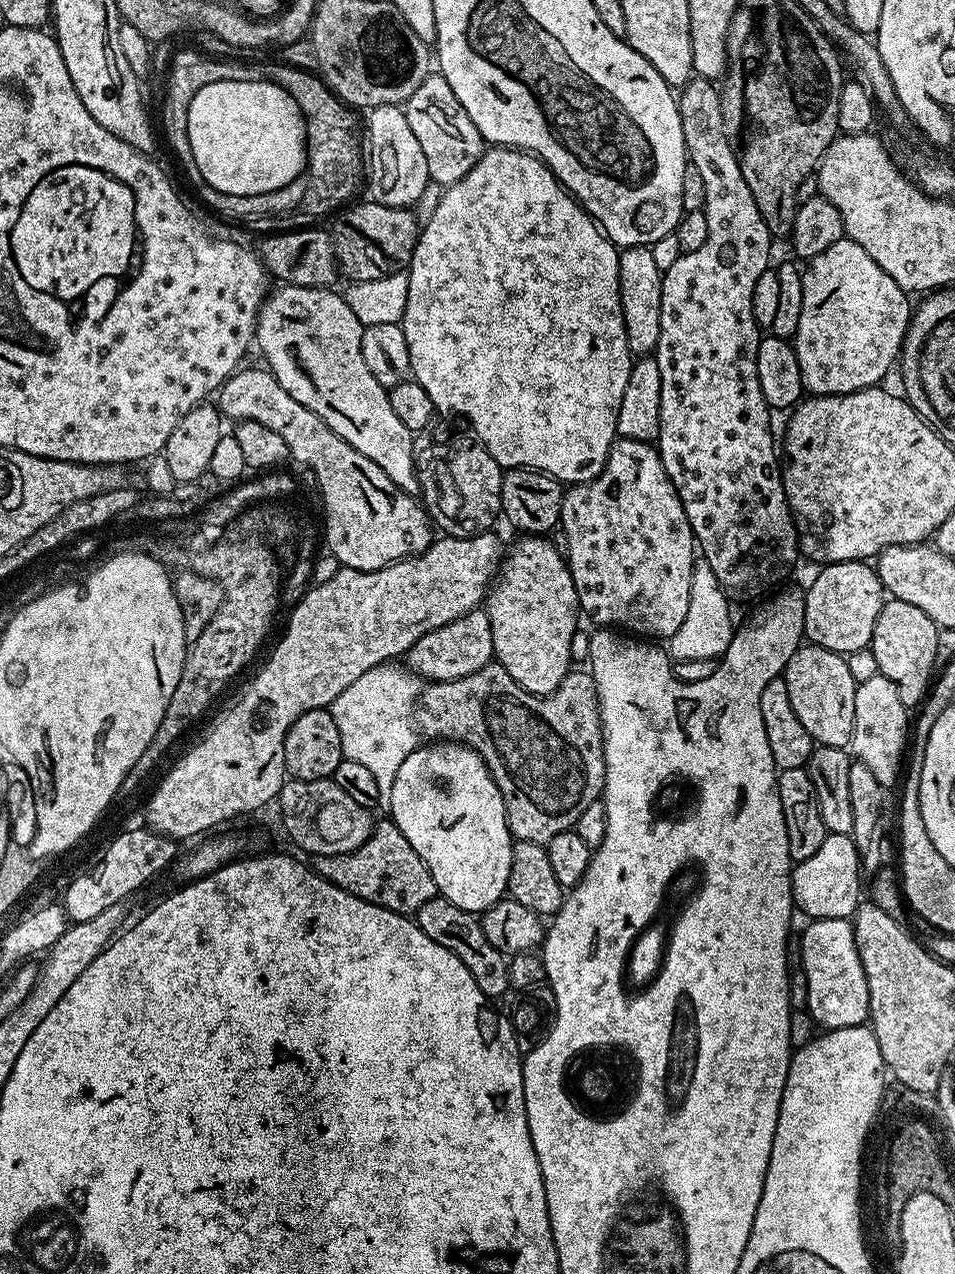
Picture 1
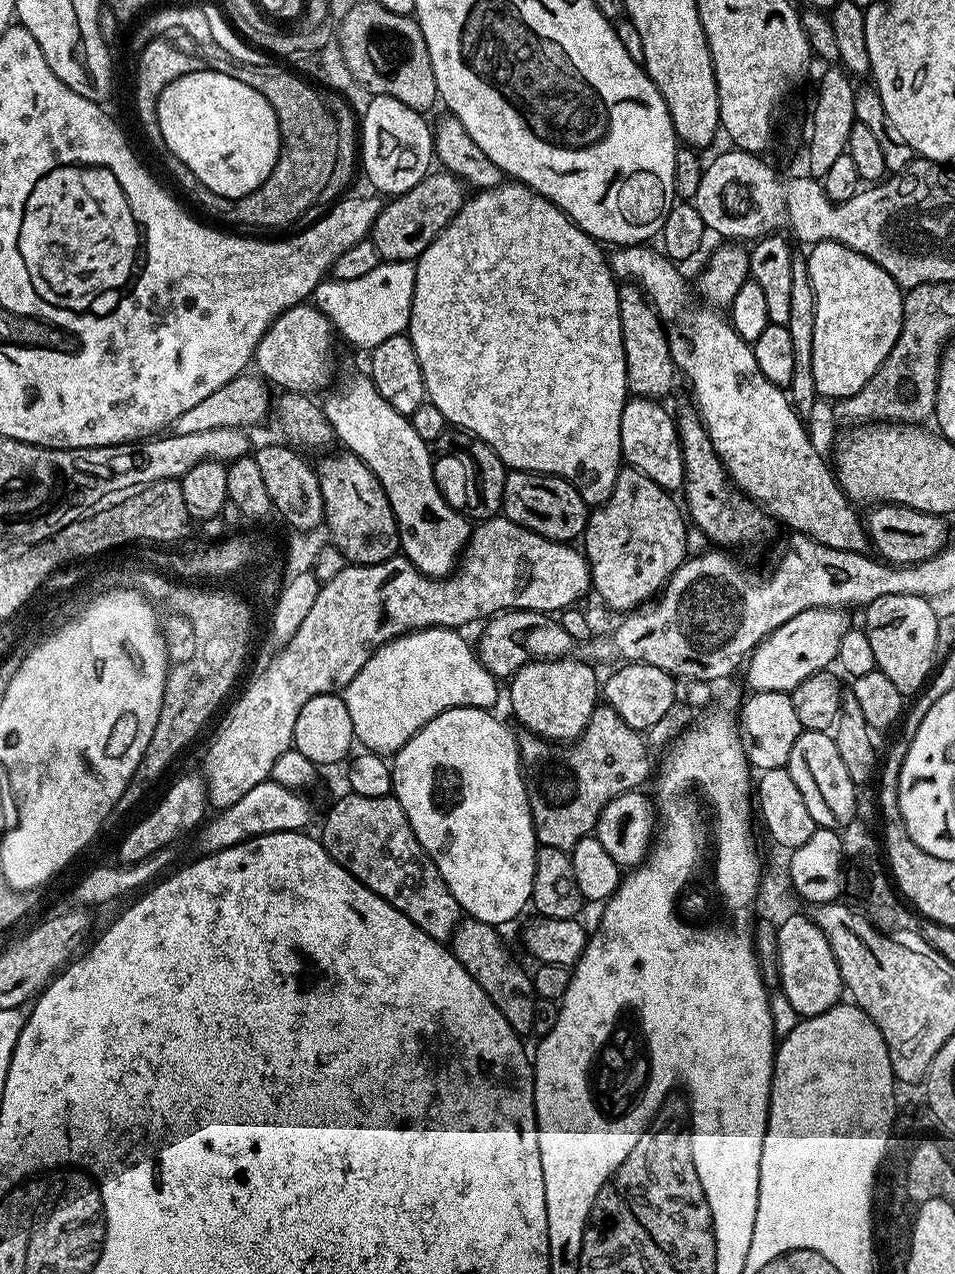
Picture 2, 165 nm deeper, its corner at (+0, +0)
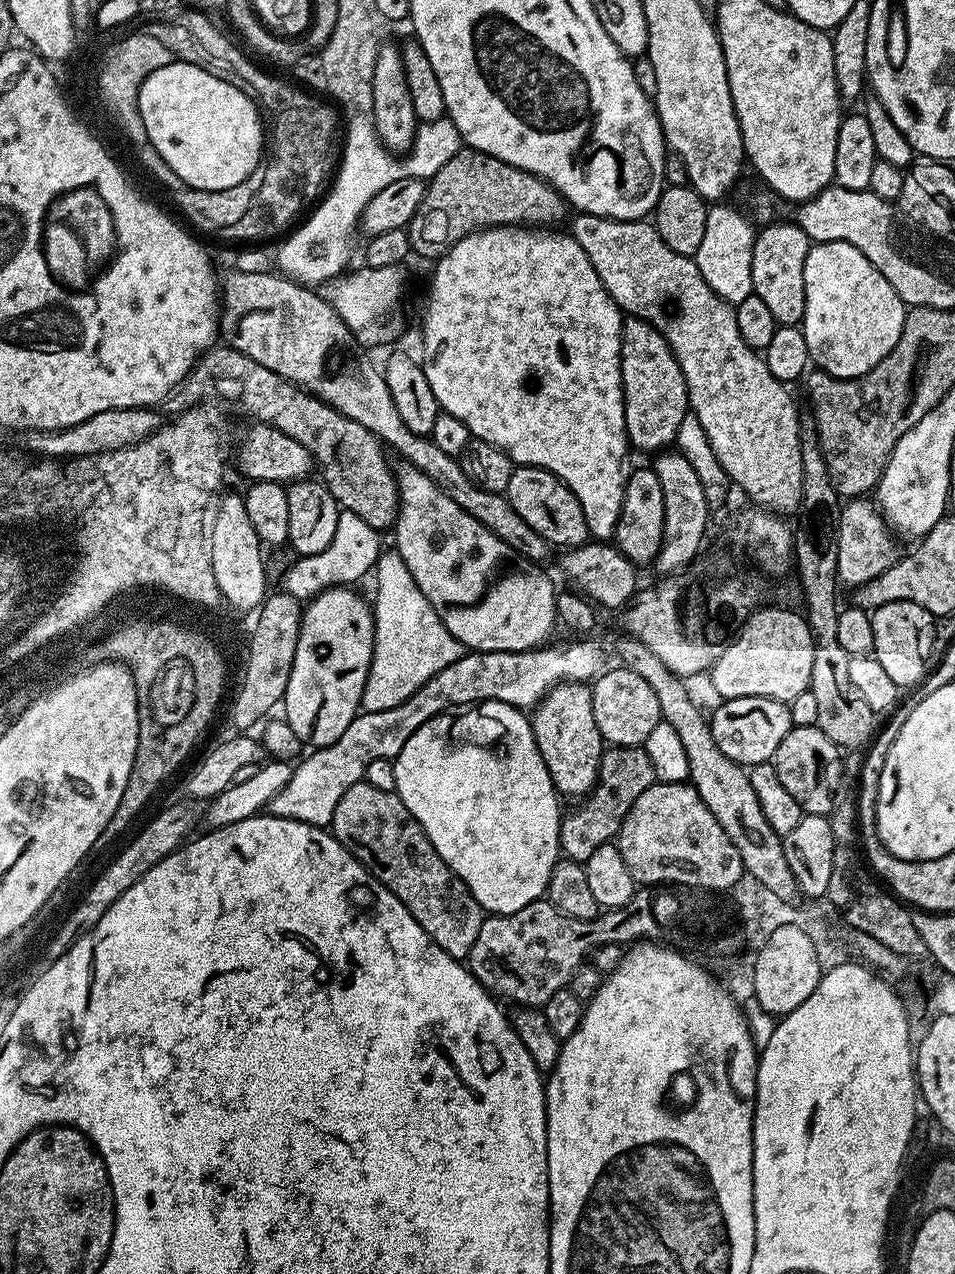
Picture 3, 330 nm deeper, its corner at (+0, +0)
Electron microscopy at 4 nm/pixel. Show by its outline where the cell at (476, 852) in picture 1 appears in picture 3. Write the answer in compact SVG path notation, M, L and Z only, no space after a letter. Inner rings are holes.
M485 700L453 716L430 718L430 722L410 734L392 765L396 795L406 802L406 810L414 814L442 862L462 878L485 913L514 914L514 910L530 906L530 902L547 893L550 874L562 856L562 800L538 750L531 719L521 709L511 708L506 702Z

